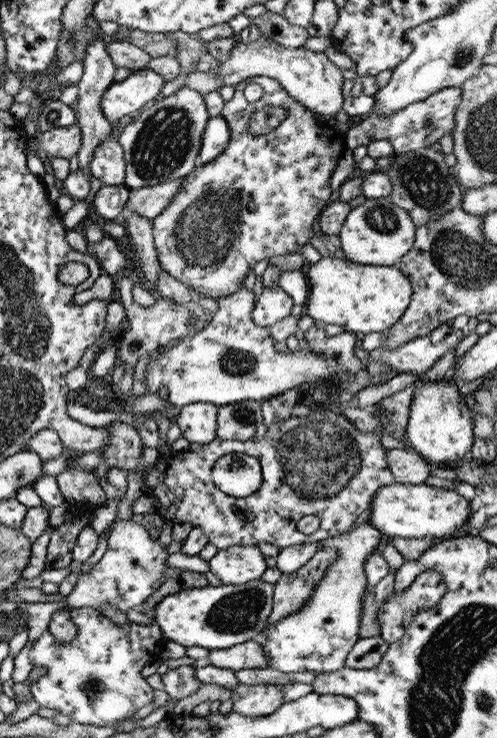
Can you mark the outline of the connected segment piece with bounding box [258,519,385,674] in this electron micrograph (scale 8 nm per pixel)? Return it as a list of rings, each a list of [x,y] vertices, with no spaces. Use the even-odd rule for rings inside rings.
[[[368,519],[359,525],[352,525],[349,530],[341,532],[337,537],[319,541],[322,549],[337,550],[337,559],[313,589],[310,599],[297,612],[292,612],[263,629],[258,640],[265,649],[269,667],[279,672],[312,670],[315,674],[335,672],[344,667],[346,654],[360,639],[357,630],[361,594],[367,585],[363,563],[385,541],[381,532]]]

